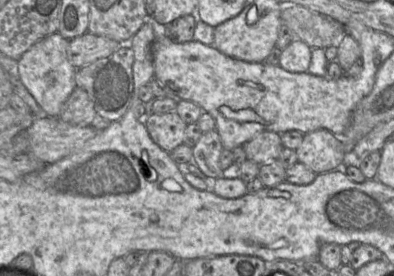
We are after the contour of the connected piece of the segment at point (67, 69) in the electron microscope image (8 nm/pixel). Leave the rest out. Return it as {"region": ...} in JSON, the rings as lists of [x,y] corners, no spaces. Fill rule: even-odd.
{"region":[[[58,32],[53,33],[35,43],[18,60],[18,75],[22,84],[50,117],[60,115],[63,105],[76,88],[77,69],[68,58],[69,41]]]}

